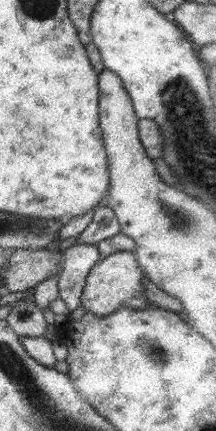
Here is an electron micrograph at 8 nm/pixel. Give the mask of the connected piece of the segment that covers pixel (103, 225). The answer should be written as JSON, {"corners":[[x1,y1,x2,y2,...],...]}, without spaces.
{"corners":[[96,207,91,224,77,237,76,244,96,244,121,232,122,226,114,210]]}

